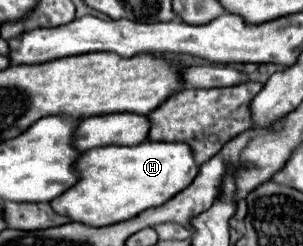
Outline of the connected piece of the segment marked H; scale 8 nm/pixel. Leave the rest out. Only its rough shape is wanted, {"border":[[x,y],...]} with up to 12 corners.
{"border":[[182,142],[92,148],[50,204],[102,228],[182,192]]}

